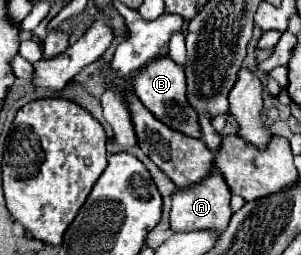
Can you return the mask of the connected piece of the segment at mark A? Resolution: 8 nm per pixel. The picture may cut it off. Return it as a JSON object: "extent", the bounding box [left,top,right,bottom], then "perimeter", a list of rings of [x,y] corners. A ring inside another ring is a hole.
{"extent":[170,171,232,235],"perimeter":[[[214,171],[214,175],[208,175],[202,183],[190,187],[190,189],[182,189],[176,195],[172,195],[172,211],[170,211],[170,229],[176,233],[184,233],[184,231],[214,231],[216,235],[220,235],[232,217],[232,209],[230,209],[230,189],[226,187],[226,181],[222,179],[222,175],[218,171]]]}

